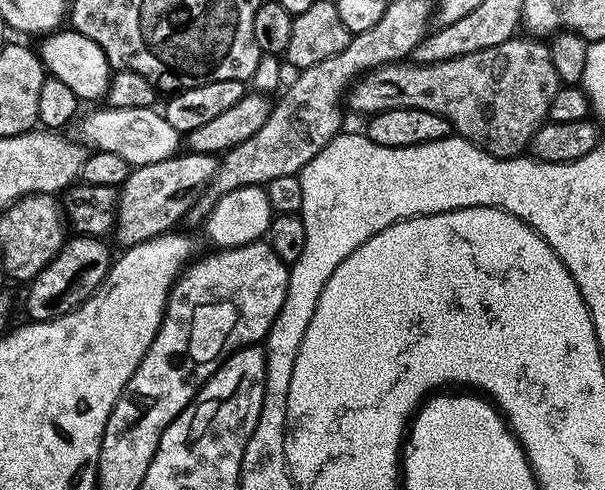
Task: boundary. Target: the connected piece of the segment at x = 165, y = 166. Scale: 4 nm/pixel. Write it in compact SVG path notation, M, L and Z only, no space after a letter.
M185 151L162 162L132 168L118 189L114 237L124 248L133 248L156 236L171 233L215 176L217 157L206 153Z

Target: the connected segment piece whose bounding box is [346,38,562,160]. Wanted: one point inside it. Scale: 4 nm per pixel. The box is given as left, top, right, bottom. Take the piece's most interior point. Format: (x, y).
(497, 99)

